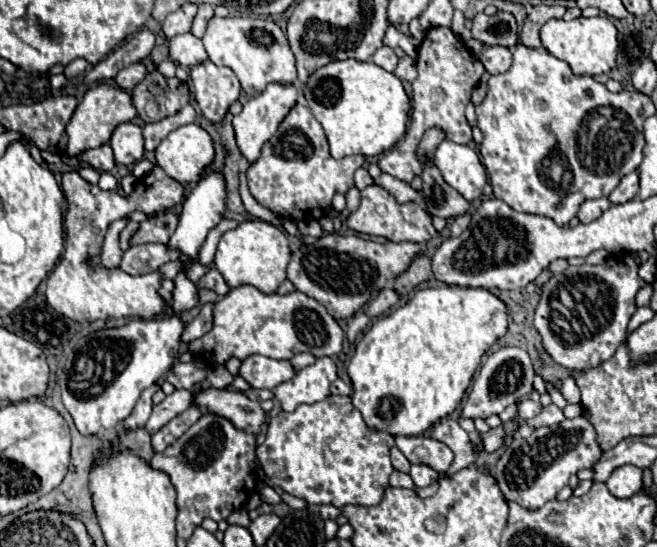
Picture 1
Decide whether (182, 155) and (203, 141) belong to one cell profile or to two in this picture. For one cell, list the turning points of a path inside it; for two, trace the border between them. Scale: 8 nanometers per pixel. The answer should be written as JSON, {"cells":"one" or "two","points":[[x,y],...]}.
{"cells":"one","points":[[190,146]]}

